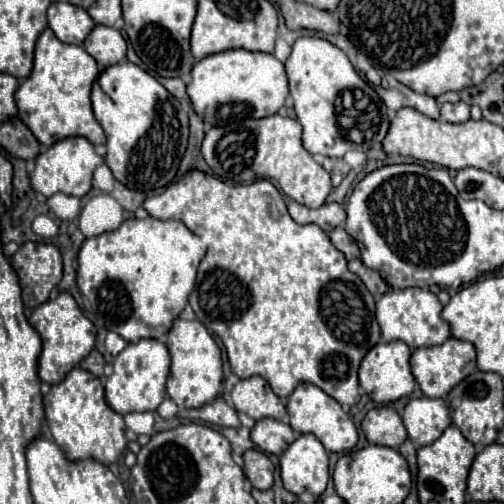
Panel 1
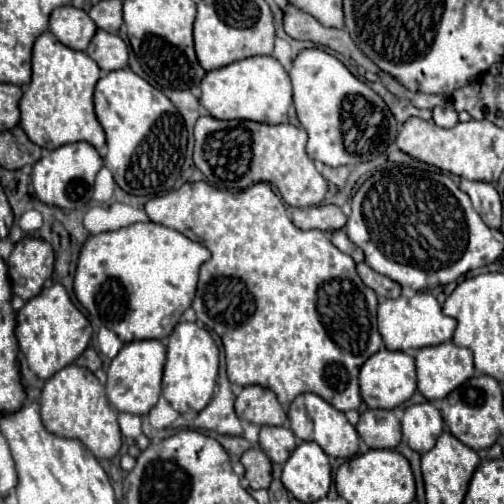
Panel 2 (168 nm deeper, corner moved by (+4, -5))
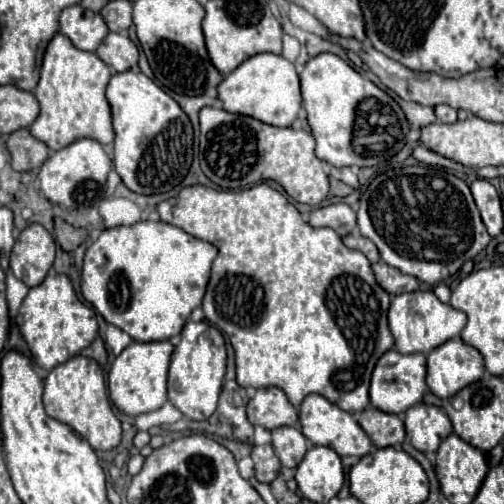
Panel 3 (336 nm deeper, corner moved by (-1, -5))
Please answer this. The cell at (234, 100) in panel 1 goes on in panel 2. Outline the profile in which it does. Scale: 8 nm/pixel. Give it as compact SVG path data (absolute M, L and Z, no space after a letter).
M247 57L229 63L221 69L207 71L199 83L201 97L199 103L215 119L249 119L257 123L277 125L287 115L291 107L291 81L281 63L273 57Z

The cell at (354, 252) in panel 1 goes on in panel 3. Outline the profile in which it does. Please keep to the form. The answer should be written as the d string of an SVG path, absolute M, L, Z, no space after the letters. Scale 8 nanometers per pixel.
M350 233L350 235L346 235L342 241L344 241L346 247L356 249L356 251L362 251L362 253L368 257L370 263L380 261L378 249L374 247L374 243L370 243L370 239L366 239L366 237L362 237L362 235L356 235L356 233Z

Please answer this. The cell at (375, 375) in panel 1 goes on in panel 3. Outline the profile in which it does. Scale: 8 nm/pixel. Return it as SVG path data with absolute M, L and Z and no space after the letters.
M396 349L386 351L372 373L370 383L370 403L386 413L404 413L408 407L422 401L426 393L426 355L414 353L414 355L402 355Z

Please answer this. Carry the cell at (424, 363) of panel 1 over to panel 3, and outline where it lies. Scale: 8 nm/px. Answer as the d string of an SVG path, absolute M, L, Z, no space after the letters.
M454 337L428 353L426 383L440 399L456 395L462 387L476 383L482 375L484 359L480 351L466 345L460 337Z

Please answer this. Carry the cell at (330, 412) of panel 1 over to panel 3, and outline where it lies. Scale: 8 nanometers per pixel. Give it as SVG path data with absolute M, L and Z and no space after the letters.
M316 393L308 395L302 401L302 405L300 405L300 425L302 425L302 433L306 435L308 441L312 441L312 445L332 447L340 457L348 457L348 455L364 457L372 447L370 437L362 431L362 427L354 421L354 417L350 413L342 411L338 405L330 403L326 397L316 395Z

